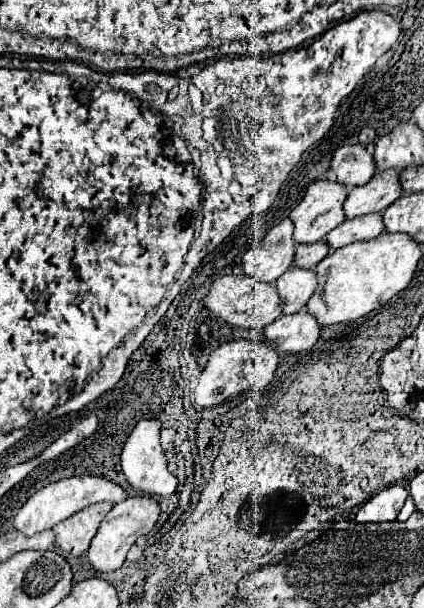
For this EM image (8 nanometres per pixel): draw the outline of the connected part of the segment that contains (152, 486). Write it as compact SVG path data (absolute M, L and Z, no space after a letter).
M157 419L139 421L131 431L131 435L127 437L127 443L121 453L121 467L129 485L137 493L149 495L149 497L167 497L167 495L173 495L177 489L177 477L171 475L167 469L167 461L159 443L159 431L161 431L161 423Z

